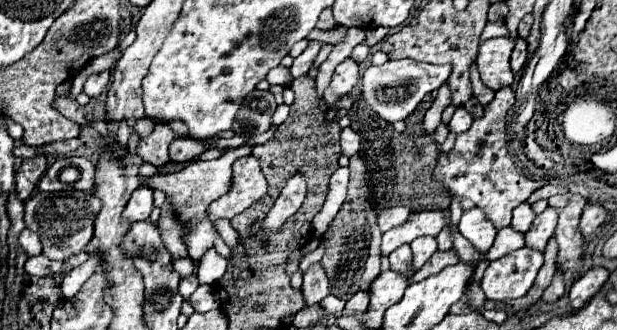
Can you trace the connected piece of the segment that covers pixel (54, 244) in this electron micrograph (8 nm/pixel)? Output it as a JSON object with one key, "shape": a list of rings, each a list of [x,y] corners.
{"shape":[[[34,193],[26,201],[26,227],[40,235],[44,245],[44,255],[50,259],[66,261],[72,253],[80,253],[94,235],[94,219],[100,211],[100,199],[92,193],[76,195],[54,195],[54,193]]]}

